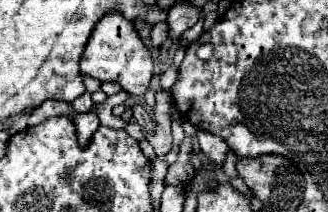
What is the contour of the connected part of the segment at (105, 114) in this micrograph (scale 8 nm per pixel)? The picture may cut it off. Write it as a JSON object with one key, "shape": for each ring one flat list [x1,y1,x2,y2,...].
{"shape":[[121,91,121,93,117,93,117,95,111,95,111,97,107,97,103,103,99,103,99,105,93,105,93,113,97,113,99,115,99,121,101,121,101,125,107,125,107,127,113,127,113,129,123,129,127,123,125,121,121,121,119,117,113,117,113,113,111,113,111,109,115,107,115,105,121,105,121,103,125,103,129,99,129,95,125,93,125,91]]}

